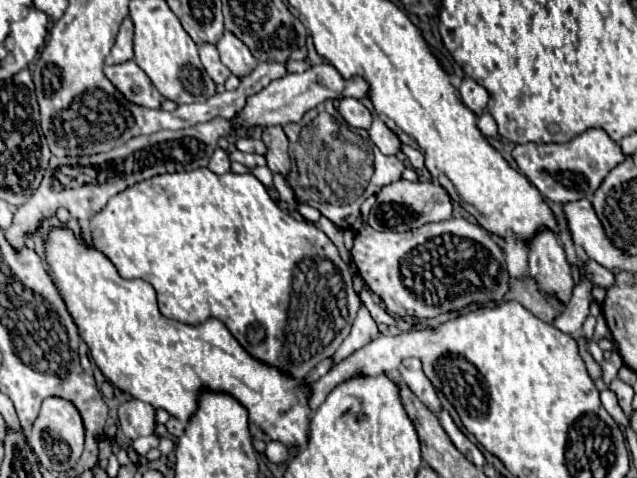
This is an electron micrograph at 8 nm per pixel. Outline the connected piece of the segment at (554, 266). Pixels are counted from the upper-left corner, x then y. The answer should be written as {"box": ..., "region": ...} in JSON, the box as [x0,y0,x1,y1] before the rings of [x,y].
{"box":[527,230,575,306],"region":[[[539,230],[527,248],[529,274],[535,278],[539,290],[567,306],[575,282],[571,278],[571,268],[557,236],[551,230]]]}

